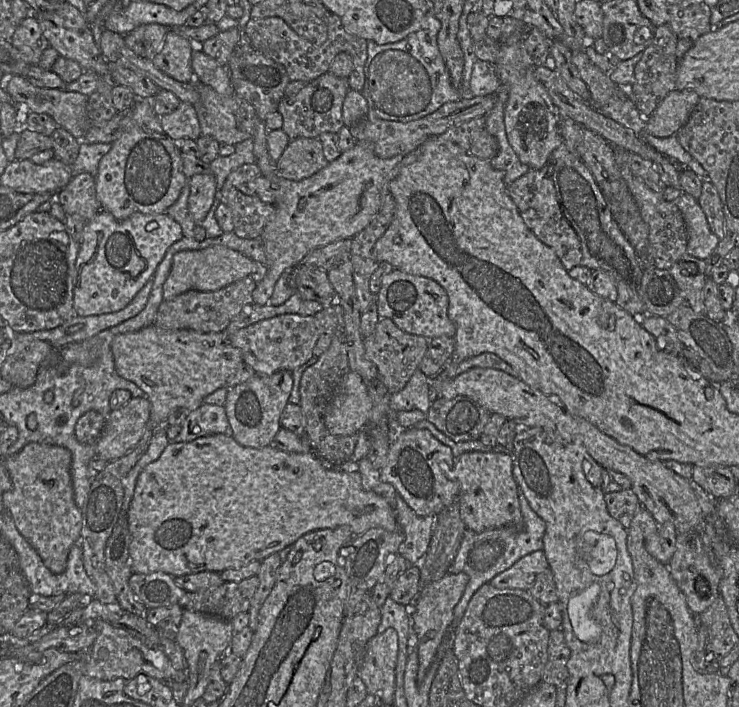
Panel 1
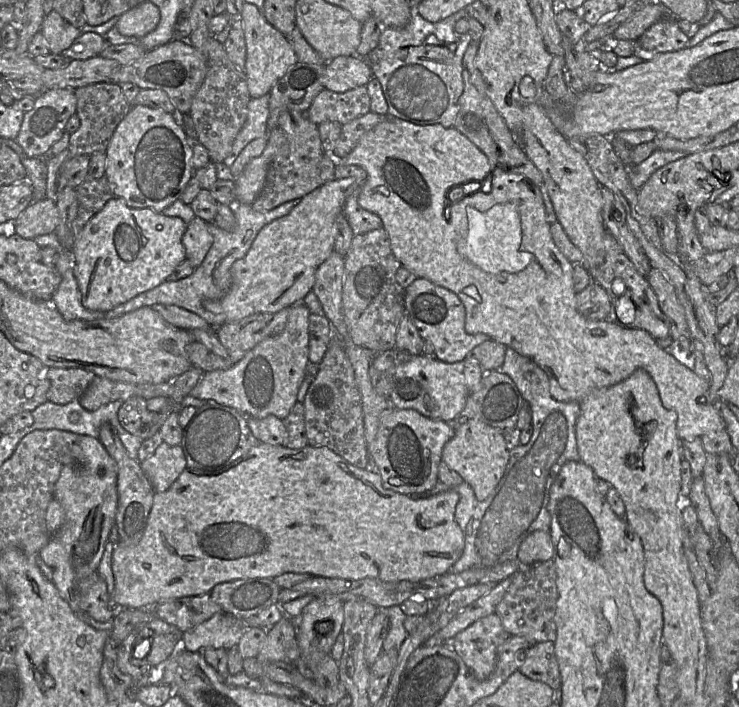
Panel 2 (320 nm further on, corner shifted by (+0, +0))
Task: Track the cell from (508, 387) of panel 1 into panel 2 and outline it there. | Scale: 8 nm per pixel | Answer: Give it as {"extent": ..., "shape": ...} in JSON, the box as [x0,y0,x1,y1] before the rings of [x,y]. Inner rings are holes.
{"extent":[389,354,485,421],"shape":[[[425,354],[413,356],[404,363],[396,363],[389,396],[392,407],[414,409],[431,419],[453,421],[465,408],[469,396],[480,387],[485,372],[479,363],[470,357],[447,363]]]}

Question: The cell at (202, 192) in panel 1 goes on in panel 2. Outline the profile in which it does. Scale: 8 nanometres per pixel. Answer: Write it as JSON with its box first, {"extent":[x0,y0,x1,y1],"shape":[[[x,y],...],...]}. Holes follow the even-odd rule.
{"extent":[182,217,213,269],"shape":[[[194,217],[186,227],[182,243],[186,251],[186,260],[193,269],[200,266],[213,244],[213,236],[208,230],[208,223]]]}

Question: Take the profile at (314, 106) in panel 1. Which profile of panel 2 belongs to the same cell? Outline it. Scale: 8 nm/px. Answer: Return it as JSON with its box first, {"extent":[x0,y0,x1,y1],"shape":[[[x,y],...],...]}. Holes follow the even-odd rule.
{"extent":[306,86,370,125],"shape":[[[366,86],[337,93],[322,90],[313,100],[306,117],[314,124],[339,122],[345,125],[370,112],[370,96]]]}

